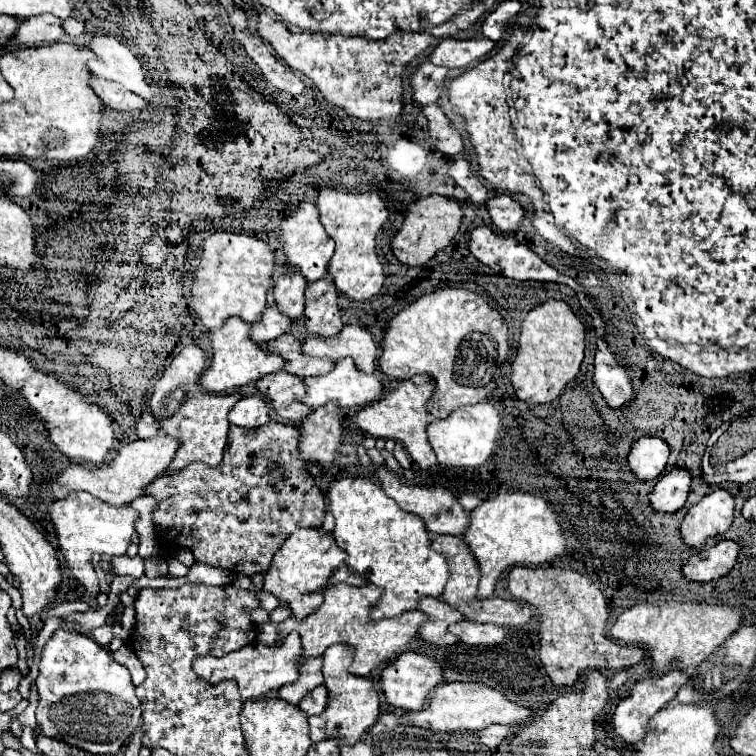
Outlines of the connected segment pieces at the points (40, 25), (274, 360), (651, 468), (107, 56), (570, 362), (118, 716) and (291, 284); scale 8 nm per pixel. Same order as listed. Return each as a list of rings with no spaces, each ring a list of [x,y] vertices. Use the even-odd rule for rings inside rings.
[[[39,15],[23,21],[25,25],[17,31],[15,47],[41,47],[49,43],[57,43],[65,37],[63,21],[53,15]]]
[[[231,317],[221,329],[215,329],[209,333],[209,339],[213,343],[213,359],[209,369],[201,377],[201,385],[209,393],[229,393],[235,391],[247,383],[253,383],[269,373],[277,373],[285,367],[285,359],[277,357],[277,353],[265,351],[261,345],[257,345],[249,333],[253,325],[247,321],[241,321],[241,317]]]
[[[641,437],[629,451],[629,469],[639,481],[661,477],[669,459],[669,445],[661,437]]]
[[[91,31],[93,39],[87,43],[91,51],[99,55],[99,61],[91,61],[89,69],[93,75],[124,85],[129,90],[148,101],[155,97],[143,74],[143,67],[137,55],[125,47],[117,37]]]
[[[549,299],[533,307],[523,321],[519,353],[513,363],[511,383],[519,399],[529,403],[549,403],[579,373],[585,351],[585,325],[565,301]]]
[[[57,629],[43,649],[39,677],[35,679],[35,685],[39,693],[39,701],[37,701],[39,729],[47,737],[57,737],[57,741],[63,743],[75,741],[93,755],[103,755],[103,753],[115,755],[125,745],[125,741],[133,735],[133,731],[137,731],[141,725],[141,705],[137,701],[135,685],[131,681],[127,667],[119,665],[111,657],[111,653],[89,635]]]
[[[283,269],[275,277],[273,295],[275,295],[275,303],[281,309],[281,313],[289,315],[295,321],[303,315],[307,285],[309,283],[305,281],[305,277],[301,277],[299,269]]]

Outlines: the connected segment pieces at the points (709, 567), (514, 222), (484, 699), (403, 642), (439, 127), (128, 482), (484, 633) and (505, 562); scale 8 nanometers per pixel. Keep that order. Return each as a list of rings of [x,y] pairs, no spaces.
[[[719,541],[713,547],[701,549],[697,555],[693,555],[685,565],[683,573],[691,581],[713,581],[723,575],[727,575],[739,559],[741,545],[739,541]]]
[[[497,195],[497,197],[489,199],[487,205],[489,205],[493,225],[507,235],[515,235],[515,231],[521,227],[521,221],[527,213],[521,207],[521,203],[517,203],[509,195]]]
[[[443,683],[441,687],[437,687],[431,693],[431,705],[427,709],[407,713],[405,717],[399,717],[399,719],[395,715],[391,719],[381,715],[371,731],[373,733],[391,731],[401,723],[409,723],[409,725],[417,725],[417,727],[425,727],[425,729],[437,729],[437,731],[457,731],[457,729],[481,731],[493,723],[523,725],[523,723],[531,721],[531,717],[533,717],[533,711],[525,705],[509,701],[505,691],[493,689],[493,687],[483,685],[483,683]]]
[[[339,583],[339,585],[327,585],[325,589],[325,601],[321,603],[319,609],[315,609],[311,615],[307,615],[305,619],[295,619],[289,617],[279,625],[279,631],[283,635],[297,631],[301,635],[301,643],[303,643],[303,657],[317,657],[323,655],[325,649],[333,643],[347,643],[351,647],[355,647],[355,657],[353,657],[353,665],[349,667],[351,673],[355,675],[371,675],[377,669],[381,669],[383,665],[387,665],[389,661],[395,659],[395,655],[401,655],[401,651],[411,643],[411,639],[417,637],[419,627],[425,623],[425,613],[421,613],[421,609],[409,609],[403,611],[397,617],[391,619],[379,619],[373,621],[369,617],[369,613],[373,611],[373,603],[379,601],[383,589],[377,585],[363,585],[363,587],[353,587],[347,583]]]
[[[425,105],[423,113],[429,119],[429,133],[435,139],[435,145],[441,153],[457,155],[465,151],[463,135],[451,125],[449,117],[437,105]]]
[[[159,433],[157,437],[151,437],[151,439],[131,441],[121,447],[119,455],[113,461],[109,461],[101,467],[69,465],[55,479],[53,495],[55,495],[55,499],[63,499],[71,491],[87,491],[93,497],[99,497],[109,505],[117,505],[117,507],[127,505],[127,503],[135,501],[137,497],[141,497],[145,487],[167,471],[167,467],[171,465],[179,447],[181,447],[181,441],[177,441],[177,437],[169,437],[167,433]]]
[[[465,619],[449,625],[449,631],[455,633],[461,639],[461,643],[467,643],[467,645],[495,645],[507,633],[505,627],[491,625],[491,623],[465,621]]]
[[[503,493],[483,501],[471,513],[471,525],[463,535],[463,541],[475,553],[483,577],[479,581],[477,597],[487,599],[493,595],[497,581],[517,565],[541,565],[557,559],[565,553],[565,531],[559,515],[547,499],[531,493]]]

